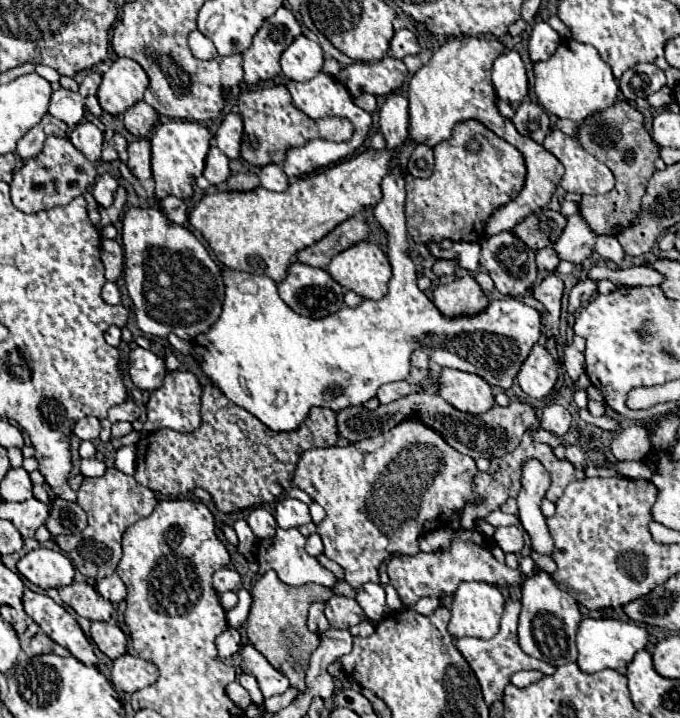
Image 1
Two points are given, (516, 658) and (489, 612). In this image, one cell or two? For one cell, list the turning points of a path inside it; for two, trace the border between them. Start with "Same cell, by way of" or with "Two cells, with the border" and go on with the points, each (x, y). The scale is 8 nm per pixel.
Two cells, with the border (454, 639), (465, 636), (484, 638), (485, 640), (493, 638), (500, 630), (506, 602)

